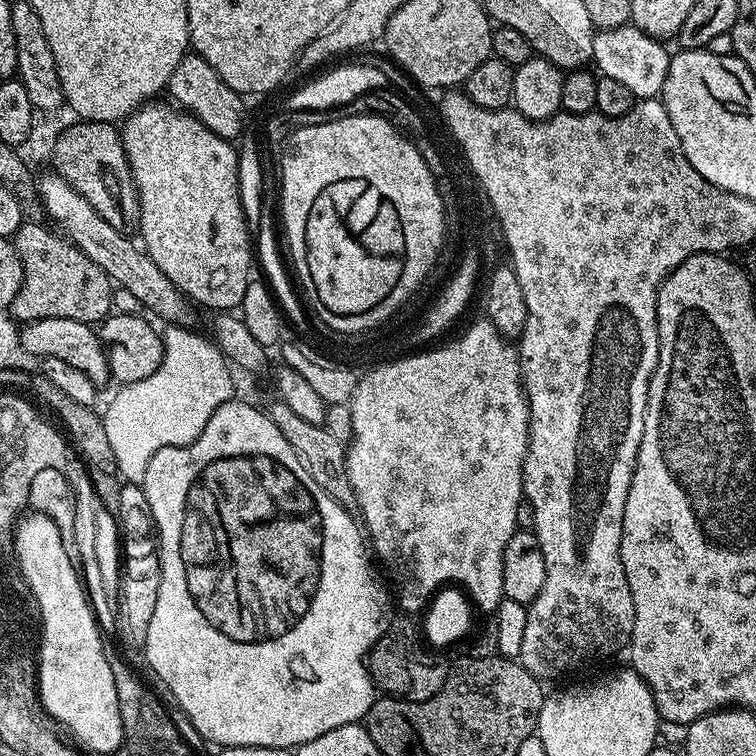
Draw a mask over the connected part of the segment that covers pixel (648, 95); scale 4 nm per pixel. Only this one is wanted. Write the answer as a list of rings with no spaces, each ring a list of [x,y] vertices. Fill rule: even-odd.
[[[629,22],[621,28],[601,28],[597,31],[596,50],[591,63],[600,76],[624,83],[637,101],[650,100],[659,97],[664,91],[666,70],[672,61],[669,49],[664,48],[667,47],[661,41],[650,38],[650,34],[638,30],[635,24]]]

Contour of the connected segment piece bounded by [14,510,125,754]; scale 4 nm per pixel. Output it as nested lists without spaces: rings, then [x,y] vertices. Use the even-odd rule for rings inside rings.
[[[35,510],[16,521],[15,544],[16,560],[20,563],[18,571],[40,608],[39,701],[57,725],[68,727],[85,749],[113,754],[125,741],[118,710],[118,690],[114,690],[109,653],[104,653],[101,625],[88,602],[73,553],[66,550],[58,526],[54,526],[51,518]]]

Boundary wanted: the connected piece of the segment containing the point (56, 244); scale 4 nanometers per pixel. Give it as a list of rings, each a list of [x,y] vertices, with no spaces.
[[[25,222],[11,237],[22,262],[22,286],[18,294],[14,294],[11,315],[20,322],[74,318],[74,322],[99,325],[112,312],[112,280],[102,266],[90,262],[67,236],[49,228],[44,224]]]

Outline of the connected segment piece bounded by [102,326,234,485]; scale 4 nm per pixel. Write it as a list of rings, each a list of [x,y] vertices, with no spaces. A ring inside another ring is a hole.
[[[168,326],[163,329],[164,353],[162,362],[150,378],[142,378],[142,382],[121,384],[115,390],[108,409],[103,409],[102,419],[106,438],[114,450],[114,462],[119,475],[127,483],[143,485],[146,478],[146,466],[150,466],[150,458],[158,454],[166,446],[186,446],[194,442],[206,430],[206,422],[210,422],[210,414],[218,410],[227,400],[233,399],[232,372],[229,361],[225,360],[219,348],[211,339],[198,336],[188,326]]]

